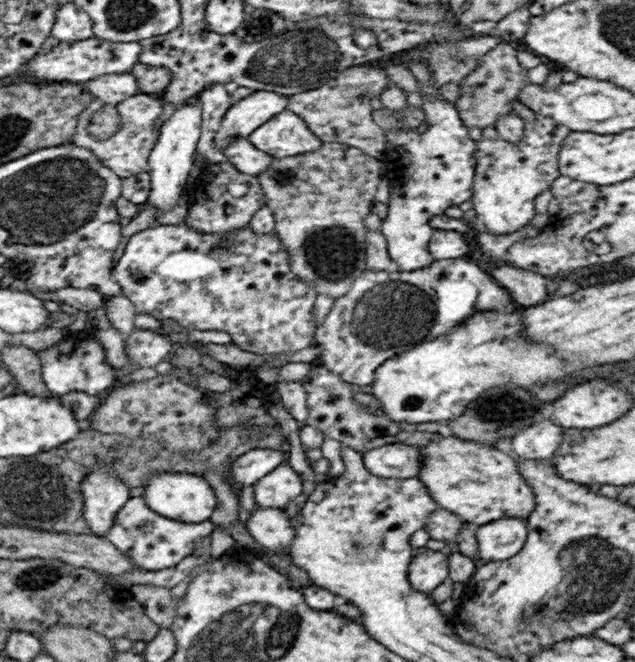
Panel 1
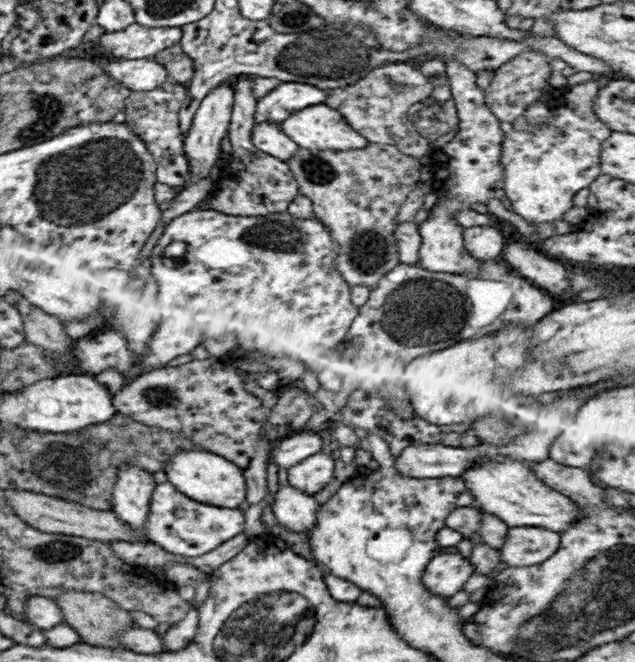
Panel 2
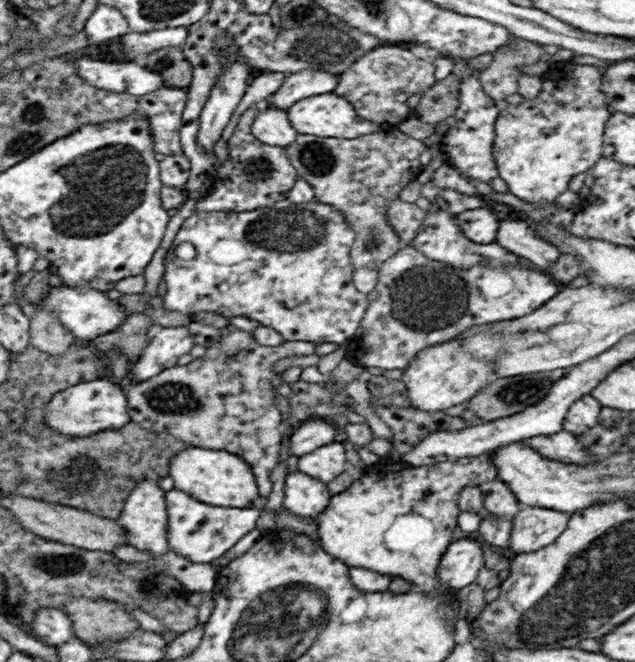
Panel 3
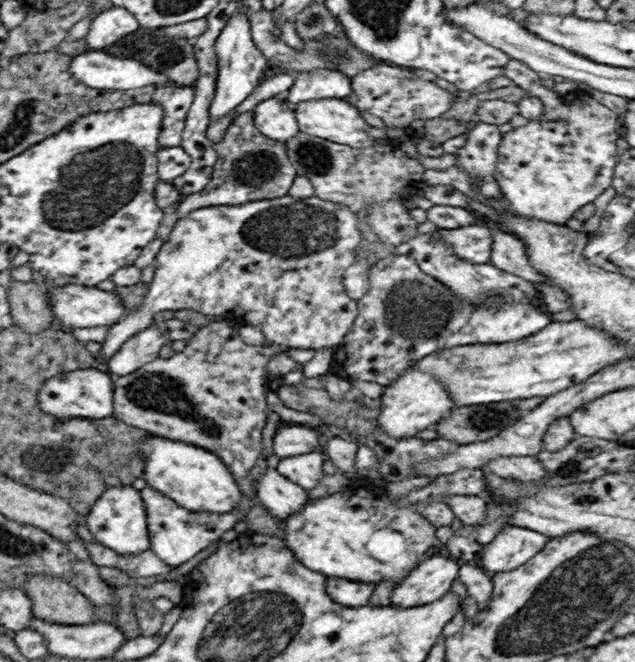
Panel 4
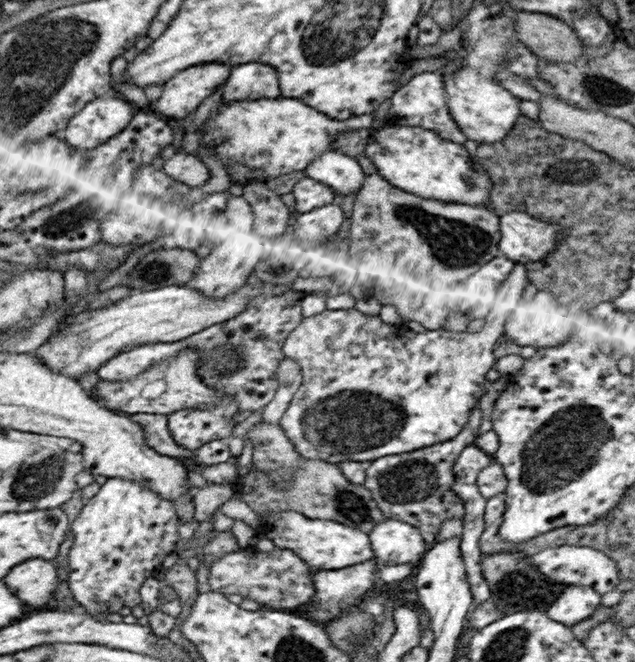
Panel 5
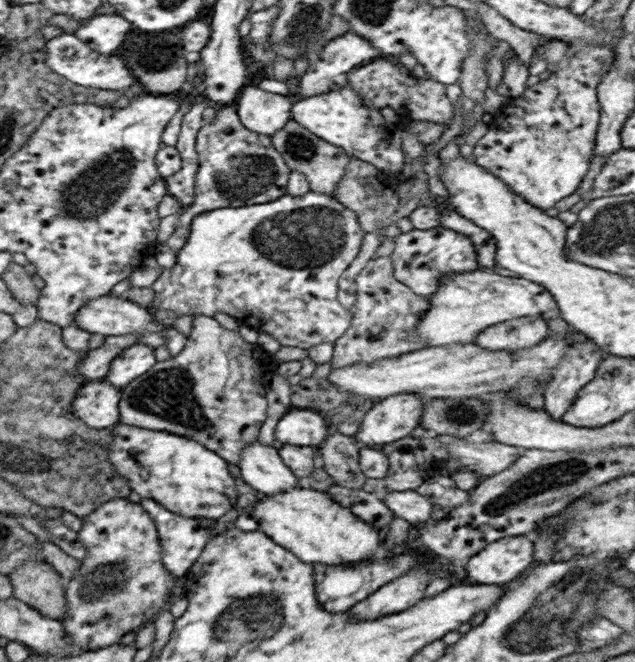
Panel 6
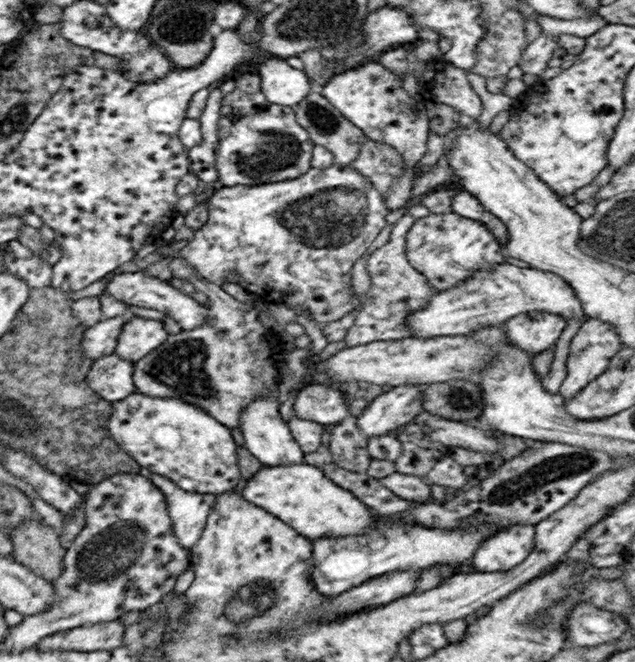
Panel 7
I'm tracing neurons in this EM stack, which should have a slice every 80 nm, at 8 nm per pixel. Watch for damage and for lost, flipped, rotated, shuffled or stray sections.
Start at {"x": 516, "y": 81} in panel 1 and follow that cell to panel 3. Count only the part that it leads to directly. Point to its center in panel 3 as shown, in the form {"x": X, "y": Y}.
{"x": 500, "y": 80}

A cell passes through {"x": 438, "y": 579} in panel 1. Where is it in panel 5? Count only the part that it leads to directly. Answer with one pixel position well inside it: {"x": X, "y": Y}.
{"x": 181, "y": 96}

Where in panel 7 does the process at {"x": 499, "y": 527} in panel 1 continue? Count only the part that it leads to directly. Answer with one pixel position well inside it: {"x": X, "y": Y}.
{"x": 508, "y": 550}

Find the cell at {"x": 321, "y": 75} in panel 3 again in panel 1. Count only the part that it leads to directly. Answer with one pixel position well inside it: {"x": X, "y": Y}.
{"x": 243, "y": 117}

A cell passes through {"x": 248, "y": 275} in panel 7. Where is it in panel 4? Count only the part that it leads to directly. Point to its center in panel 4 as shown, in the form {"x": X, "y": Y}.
{"x": 280, "y": 262}

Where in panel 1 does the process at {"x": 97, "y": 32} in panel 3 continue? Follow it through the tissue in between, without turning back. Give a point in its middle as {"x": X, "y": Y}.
{"x": 71, "y": 24}

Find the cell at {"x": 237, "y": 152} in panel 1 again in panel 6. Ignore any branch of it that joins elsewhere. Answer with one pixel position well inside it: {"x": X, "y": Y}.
{"x": 262, "y": 112}

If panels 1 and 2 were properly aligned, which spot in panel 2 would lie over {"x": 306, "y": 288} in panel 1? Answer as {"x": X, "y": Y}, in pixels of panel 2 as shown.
{"x": 342, "y": 283}

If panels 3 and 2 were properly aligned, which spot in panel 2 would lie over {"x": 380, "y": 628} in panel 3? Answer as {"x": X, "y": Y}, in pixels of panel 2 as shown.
{"x": 351, "y": 637}

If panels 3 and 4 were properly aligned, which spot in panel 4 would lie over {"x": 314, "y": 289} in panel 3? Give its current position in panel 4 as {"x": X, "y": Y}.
{"x": 306, "y": 291}

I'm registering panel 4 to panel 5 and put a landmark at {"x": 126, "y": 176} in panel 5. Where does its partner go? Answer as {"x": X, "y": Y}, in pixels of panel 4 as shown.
{"x": 483, "y": 507}

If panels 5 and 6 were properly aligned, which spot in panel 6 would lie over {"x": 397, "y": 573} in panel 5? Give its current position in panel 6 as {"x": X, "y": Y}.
{"x": 270, "y": 87}

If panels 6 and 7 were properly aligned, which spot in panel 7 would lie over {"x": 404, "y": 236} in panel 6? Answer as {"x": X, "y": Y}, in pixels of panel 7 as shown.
{"x": 425, "y": 220}

